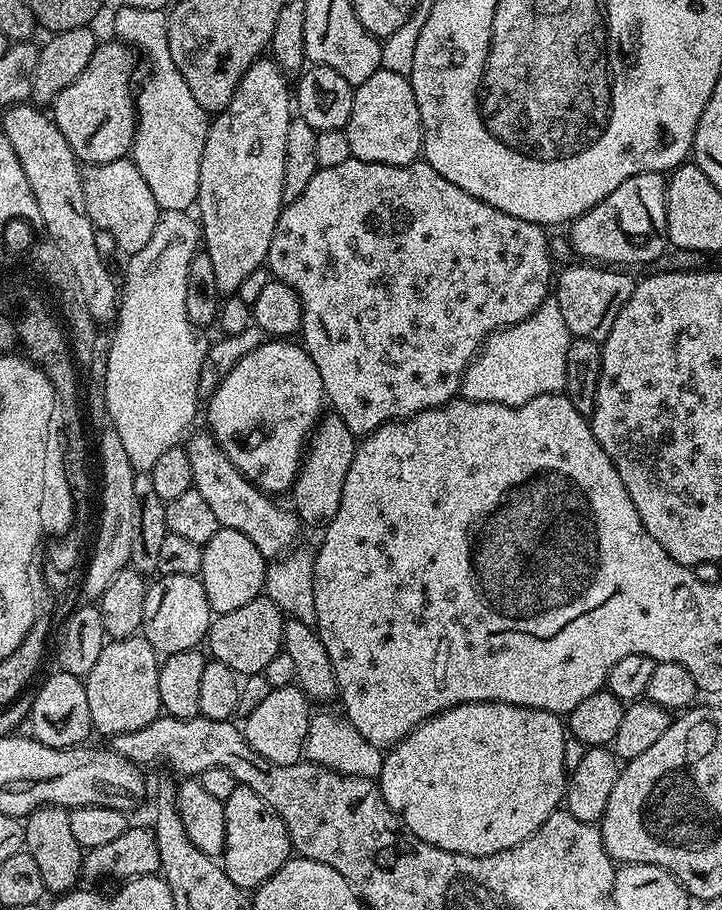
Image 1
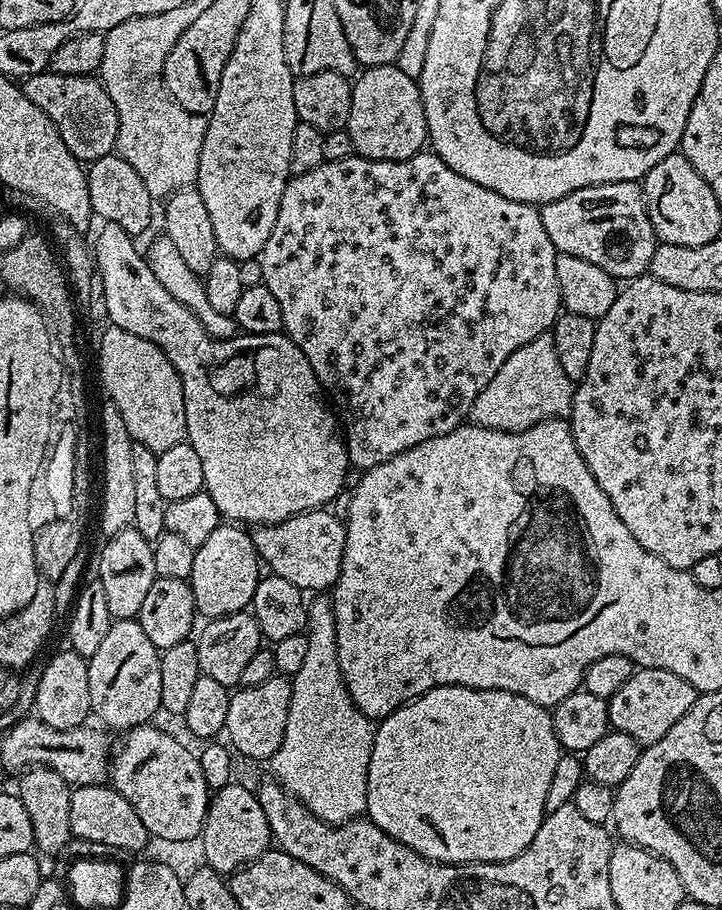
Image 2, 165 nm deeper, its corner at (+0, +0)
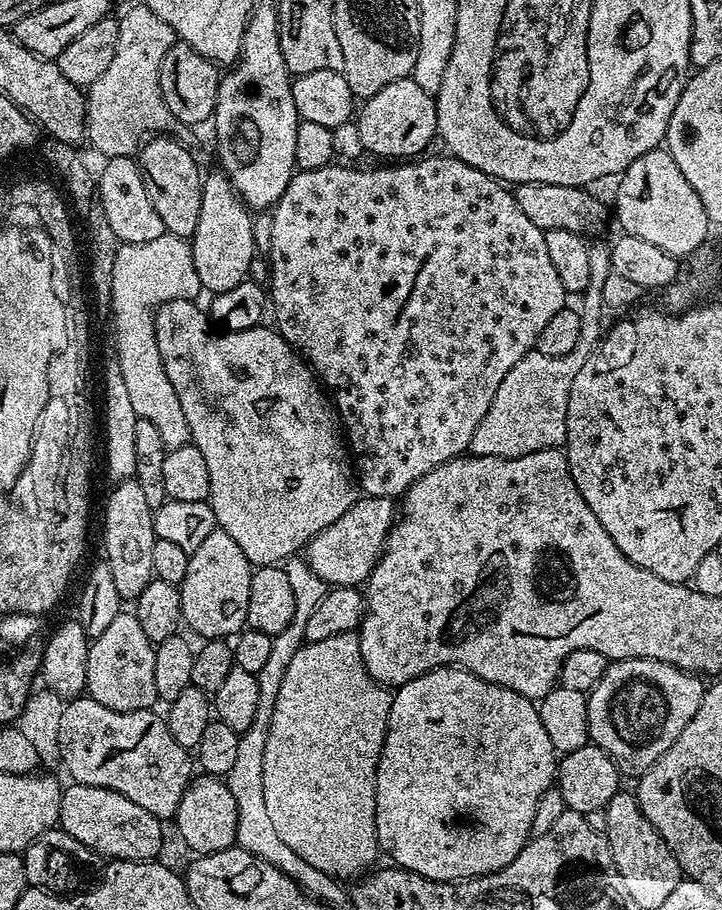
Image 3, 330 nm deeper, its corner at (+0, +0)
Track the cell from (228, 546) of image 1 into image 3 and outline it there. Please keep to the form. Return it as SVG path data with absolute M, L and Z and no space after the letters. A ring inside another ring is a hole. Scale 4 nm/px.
M211 532L188 557L186 578L180 583L180 619L205 641L224 640L237 635L248 623L250 582L254 565L230 534ZM229 636L229 637L228 637Z

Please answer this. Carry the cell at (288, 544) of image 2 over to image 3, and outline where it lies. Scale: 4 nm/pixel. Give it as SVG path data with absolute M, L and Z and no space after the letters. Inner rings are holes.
M364 496L357 498L354 506L338 518L326 530L322 530L308 544L306 549L306 559L310 570L326 586L334 588L355 588L363 585L369 574L374 570L374 566L380 560L380 555L384 553L384 543L388 537L388 531L396 523L398 515L398 504L390 496Z

